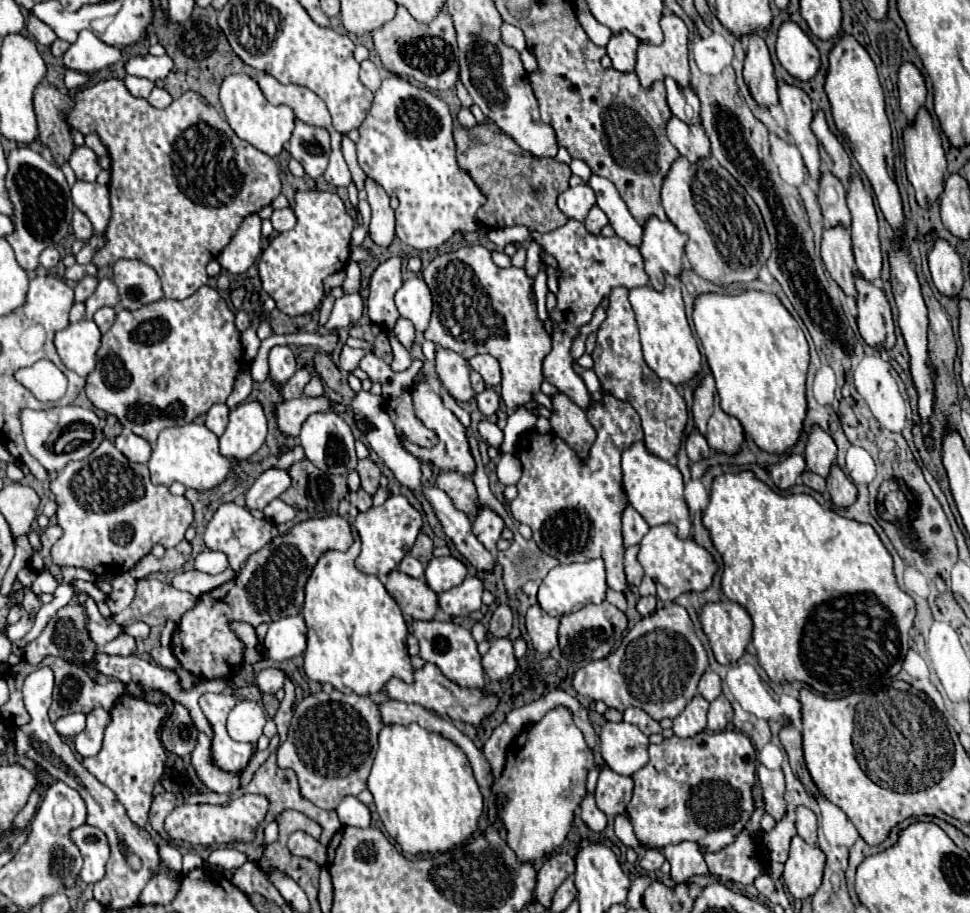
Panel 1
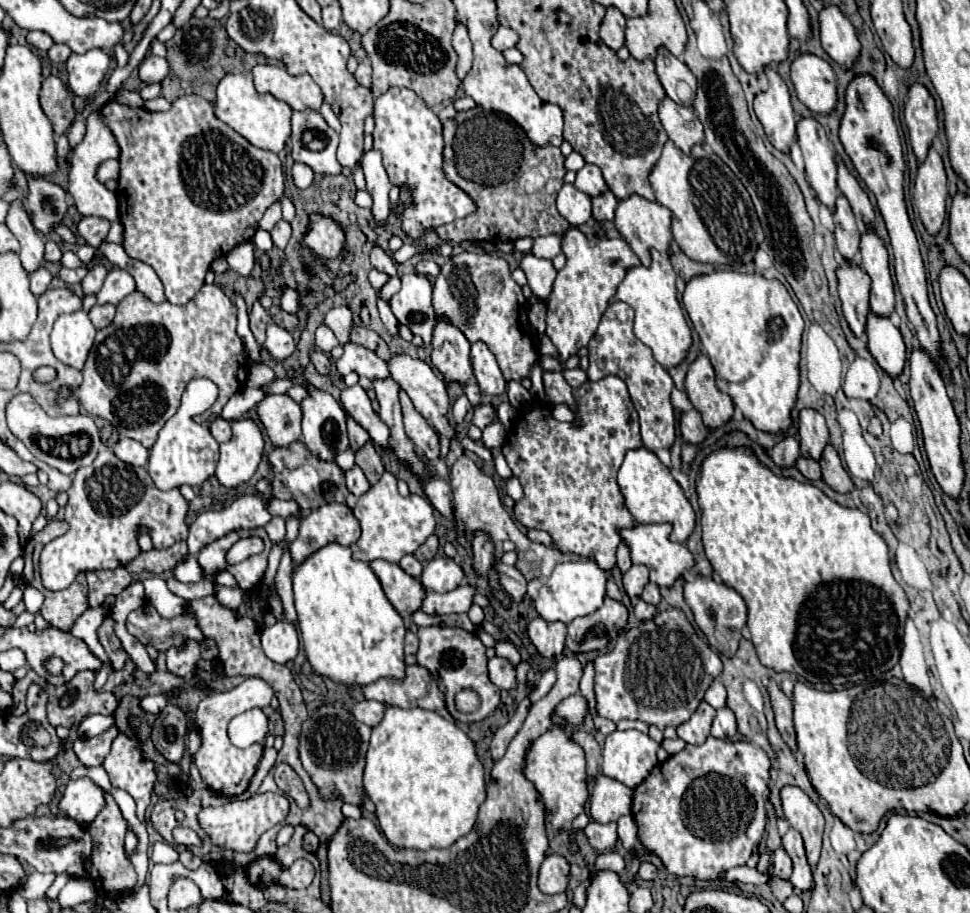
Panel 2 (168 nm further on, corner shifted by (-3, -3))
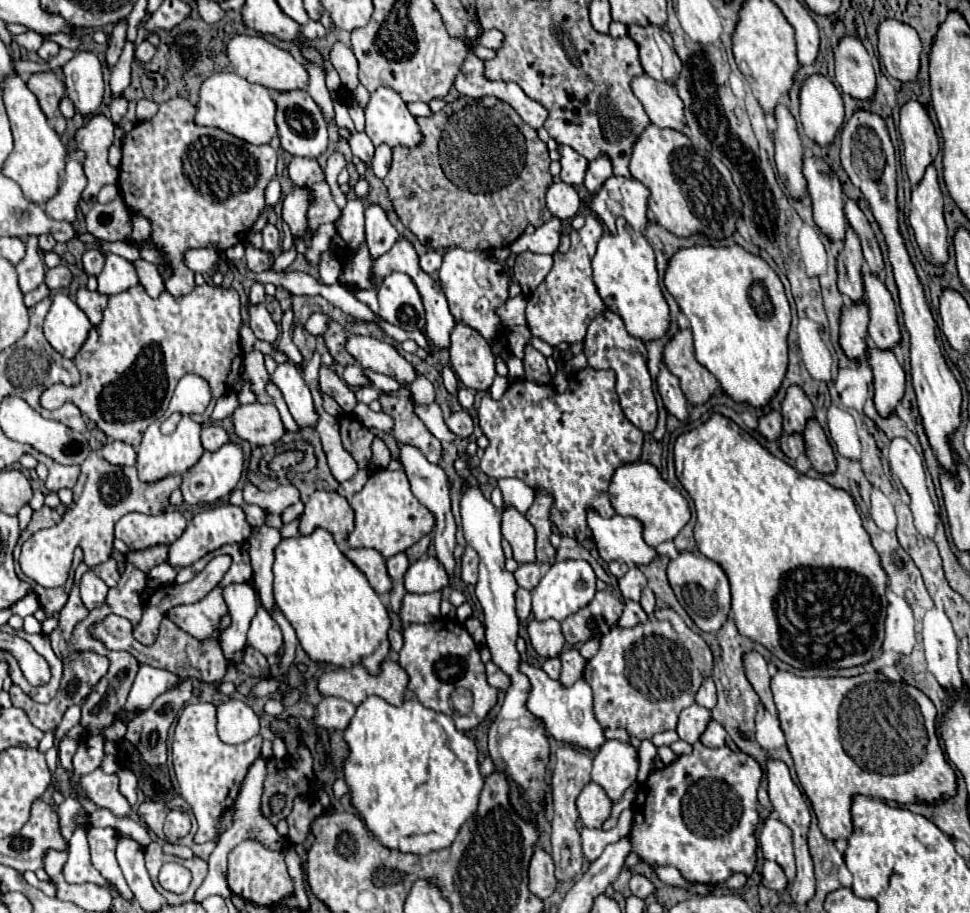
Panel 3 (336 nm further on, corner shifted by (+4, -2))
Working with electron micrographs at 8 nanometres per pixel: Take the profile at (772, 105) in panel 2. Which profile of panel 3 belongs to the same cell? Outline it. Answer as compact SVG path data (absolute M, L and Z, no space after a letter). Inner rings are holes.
M778 104L772 112L776 120L776 130L772 132L772 142L776 148L776 168L778 176L786 184L786 190L794 198L802 198L806 194L806 182L802 176L802 154L804 146L798 138L796 122L790 110L784 104Z

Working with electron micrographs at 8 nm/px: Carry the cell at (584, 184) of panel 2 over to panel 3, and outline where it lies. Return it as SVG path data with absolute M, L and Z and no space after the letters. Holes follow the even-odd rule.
M560 146L560 154L562 154L562 160L560 160L562 182L566 182L570 186L580 186L584 182L586 170L588 170L588 160L584 156L576 154L570 146Z

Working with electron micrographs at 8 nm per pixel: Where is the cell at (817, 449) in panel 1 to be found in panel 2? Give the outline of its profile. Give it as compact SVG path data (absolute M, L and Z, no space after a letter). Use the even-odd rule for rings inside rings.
M815 409L799 411L799 449L803 457L819 459L825 445L829 443L829 433L825 417Z

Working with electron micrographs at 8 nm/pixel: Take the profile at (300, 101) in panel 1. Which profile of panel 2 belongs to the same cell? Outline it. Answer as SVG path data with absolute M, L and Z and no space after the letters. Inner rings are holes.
M255 65L253 71L253 81L255 81L255 89L259 93L273 93L279 101L285 101L291 109L319 109L323 103L323 93L319 89L319 85L311 79L311 75L289 75L287 69L283 65Z

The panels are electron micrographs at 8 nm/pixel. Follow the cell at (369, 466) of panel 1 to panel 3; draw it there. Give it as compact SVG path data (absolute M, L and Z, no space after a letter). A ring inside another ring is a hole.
M352 414L340 416L340 434L342 434L342 446L352 454L358 468L368 468L374 434L364 424L360 424Z

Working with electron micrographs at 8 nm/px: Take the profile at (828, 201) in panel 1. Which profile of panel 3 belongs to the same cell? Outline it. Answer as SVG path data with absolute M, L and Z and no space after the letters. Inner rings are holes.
M848 226L842 250L836 258L836 270L838 270L838 290L846 294L852 302L860 302L864 298L862 268L864 268L864 256L860 250L860 240L856 238L852 226Z

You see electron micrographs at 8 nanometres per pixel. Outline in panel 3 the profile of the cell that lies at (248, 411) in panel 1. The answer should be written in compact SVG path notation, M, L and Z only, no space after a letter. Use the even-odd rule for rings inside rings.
M226 442L222 448L202 454L200 462L184 474L180 490L182 490L184 500L188 504L200 504L200 502L212 504L212 502L220 500L222 496L226 496L234 490L234 486L242 478L242 472L244 472L244 450L242 450L242 446L236 442Z

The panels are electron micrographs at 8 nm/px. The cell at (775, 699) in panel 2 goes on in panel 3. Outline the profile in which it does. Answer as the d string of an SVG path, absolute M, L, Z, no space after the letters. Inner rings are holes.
M750 652L744 656L744 664L746 664L746 676L748 676L750 684L754 686L756 694L760 696L760 702L772 716L776 716L776 706L774 706L774 698L772 698L772 688L770 688L768 662L760 654Z

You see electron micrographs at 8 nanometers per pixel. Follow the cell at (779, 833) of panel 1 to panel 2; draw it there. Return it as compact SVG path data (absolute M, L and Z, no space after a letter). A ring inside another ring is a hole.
M779 847L779 849L775 851L775 857L773 857L773 859L775 859L775 863L773 863L773 865L775 865L775 875L777 875L779 879L785 879L785 881L787 881L787 879L791 877L791 865L793 865L791 859L789 859L789 855Z

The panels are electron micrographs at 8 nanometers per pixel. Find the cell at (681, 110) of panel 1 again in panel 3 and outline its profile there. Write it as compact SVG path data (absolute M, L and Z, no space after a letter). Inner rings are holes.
M632 26L632 30L628 30L630 38L638 44L638 50L640 50L640 62L642 62L642 68L644 72L658 80L658 82L664 82L662 78L662 52L658 48L658 42L654 38L654 32L658 34L668 34L668 30L660 30L656 26Z

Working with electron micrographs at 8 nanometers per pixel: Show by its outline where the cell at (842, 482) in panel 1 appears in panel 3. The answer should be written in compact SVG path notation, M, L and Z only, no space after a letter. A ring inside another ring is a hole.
M812 418L806 426L804 432L804 442L806 442L806 456L812 462L812 468L820 474L832 474L836 472L836 456L834 450L820 428L820 424Z

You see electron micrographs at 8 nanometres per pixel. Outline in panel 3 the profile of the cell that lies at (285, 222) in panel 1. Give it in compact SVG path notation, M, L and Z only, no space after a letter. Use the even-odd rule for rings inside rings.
M268 224L262 230L262 238L264 238L264 250L266 252L274 252L274 250L280 248L280 232L274 224Z

